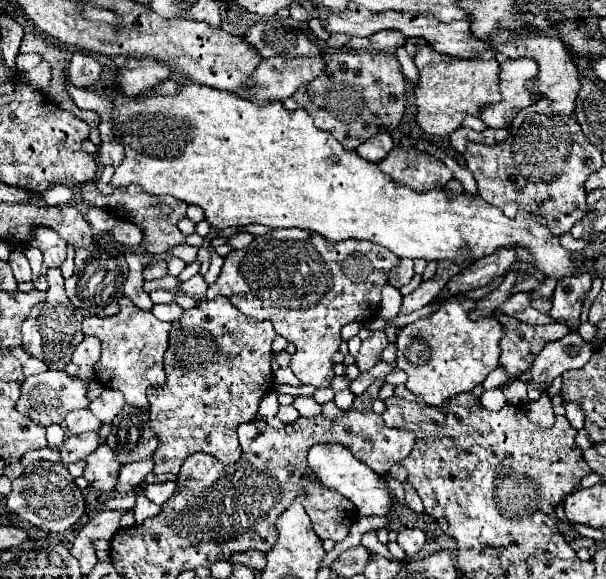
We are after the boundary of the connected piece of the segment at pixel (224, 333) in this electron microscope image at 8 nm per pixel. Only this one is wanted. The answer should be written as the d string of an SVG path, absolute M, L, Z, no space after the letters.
M216 297L212 301L200 301L198 307L194 309L188 309L178 321L172 323L172 331L170 331L170 347L164 355L164 369L166 369L166 383L164 385L156 385L156 387L150 387L148 389L148 401L150 401L150 425L158 437L158 449L154 451L152 459L154 459L154 473L160 475L160 473L178 473L184 459L190 457L192 453L208 453L208 455L214 455L220 463L224 465L234 465L234 461L240 459L240 445L238 445L238 437L236 437L236 427L240 423L246 423L250 421L256 411L258 411L258 403L260 399L270 393L274 389L274 375L272 375L272 369L270 369L270 359L272 359L272 339L276 337L274 333L274 327L270 321L258 321L258 319L252 319L252 317L246 317L242 315L226 297Z

